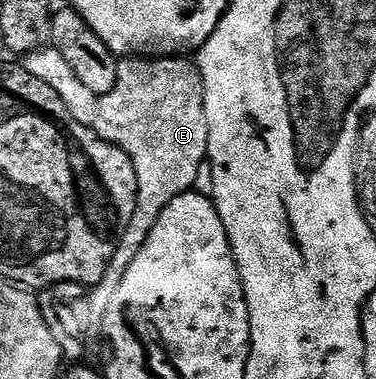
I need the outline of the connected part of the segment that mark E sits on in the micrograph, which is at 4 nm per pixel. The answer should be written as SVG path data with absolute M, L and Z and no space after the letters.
M129 56L120 63L121 72L117 77L117 87L110 94L100 95L101 121L99 133L108 142L126 150L133 161L137 173L137 210L128 219L119 239L117 254L109 263L105 282L120 283L125 269L131 264L141 246L152 232L157 217L171 200L180 194L190 193L201 174L201 165L206 165L209 156L209 120L207 109L207 87L200 69L188 57L176 58L139 58Z

